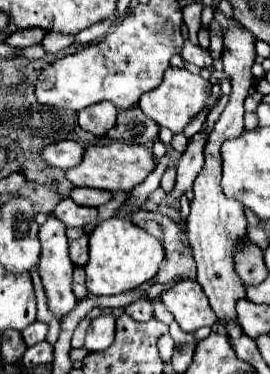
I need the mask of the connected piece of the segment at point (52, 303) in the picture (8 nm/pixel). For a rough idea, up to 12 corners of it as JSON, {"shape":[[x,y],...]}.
{"shape":[[59,219],[39,229],[39,273],[49,311],[61,321],[77,305],[69,241]]}

